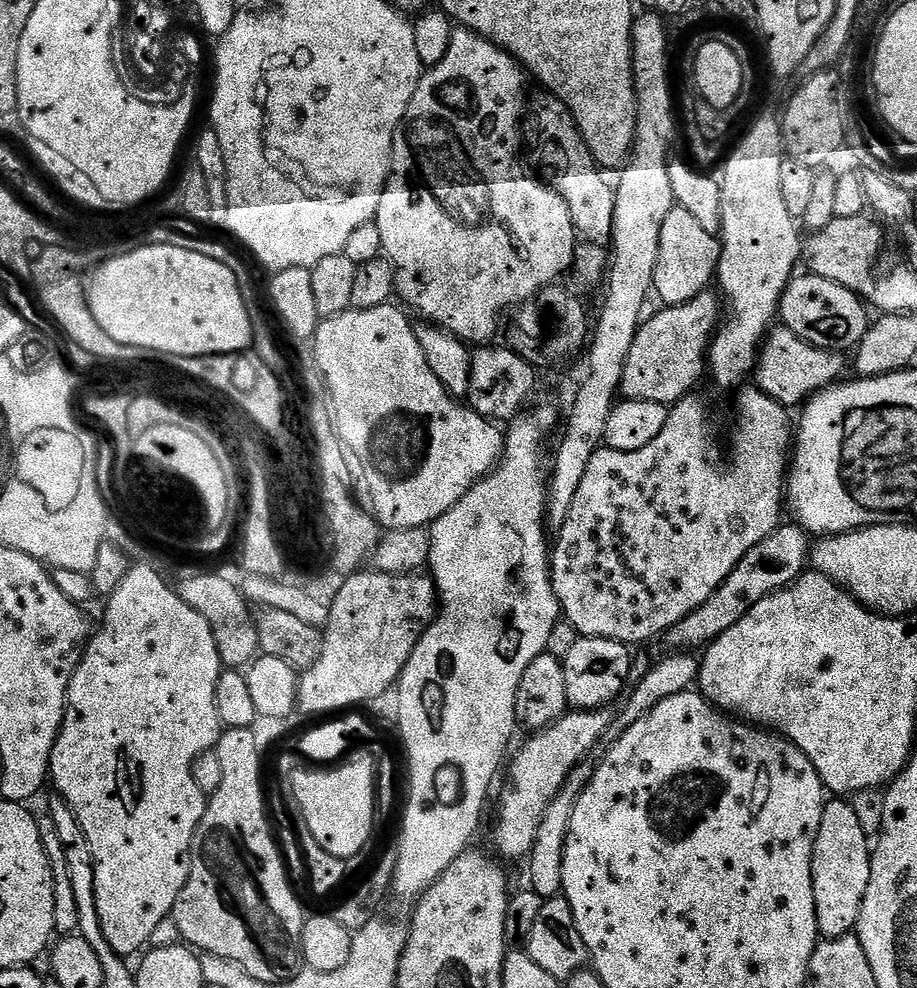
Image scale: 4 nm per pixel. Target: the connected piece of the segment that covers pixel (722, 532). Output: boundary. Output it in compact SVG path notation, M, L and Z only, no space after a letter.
M744 386L744 387L741 387L741 388L740 388L740 389L739 389L739 392L738 392L738 394L740 394L740 397L738 397L738 398L737 398L737 400L736 400L736 408L737 408L737 410L738 410L738 411L740 411L740 429L738 429L738 430L737 430L737 432L736 432L736 456L732 456L732 457L730 457L730 458L729 458L729 460L728 460L728 461L726 461L726 462L725 462L725 464L724 464L724 468L723 468L723 466L722 466L722 465L720 465L720 460L719 460L719 458L718 458L718 457L716 457L716 444L715 444L715 442L714 442L714 441L712 441L712 420L711 420L711 418L710 418L710 417L708 417L708 408L707 408L707 406L706 406L706 405L704 405L704 404L703 404L703 402L702 402L702 401L700 401L700 400L699 400L699 398L698 398L698 397L696 397L696 394L689 394L689 395L687 395L687 396L685 396L685 397L684 397L684 399L682 399L682 400L678 400L678 401L676 401L676 403L675 403L675 404L673 404L673 405L671 405L671 408L670 408L670 411L669 411L669 414L668 414L668 417L667 417L667 418L666 418L666 426L662 426L662 434L658 434L658 438L654 438L654 442L650 442L650 446L642 446L642 450L634 450L634 451L633 451L633 452L619 452L619 451L618 451L618 450L614 450L614 449L613 449L613 448L610 448L610 447L607 447L607 446L604 446L604 447L601 447L601 449L600 449L600 451L598 451L598 452L596 452L596 453L595 453L595 454L594 454L594 458L590 458L590 466L586 466L586 474L585 474L585 475L584 475L584 477L583 477L583 478L582 478L582 486L578 486L578 494L577 494L577 495L576 495L576 497L575 497L575 498L574 498L574 506L573 506L573 507L572 507L572 509L571 509L571 510L570 510L570 518L566 518L566 526L562 526L562 530L561 530L561 531L560 531L560 533L558 533L558 535L557 535L557 536L556 536L556 537L555 537L555 540L554 540L554 547L553 547L553 548L552 548L552 549L551 549L551 552L550 552L550 567L551 567L551 570L552 570L552 589L553 589L553 590L554 590L554 594L555 594L555 595L556 595L556 597L557 597L557 598L558 598L558 602L559 602L559 603L560 603L560 610L561 610L561 613L562 613L562 616L563 616L563 619L564 619L564 620L565 620L565 621L567 621L567 620L569 620L569 622L570 622L570 623L572 623L572 624L573 624L573 626L574 626L574 627L576 627L576 628L577 628L577 630L578 630L578 631L577 631L577 633L579 633L579 635L580 635L580 636L597 636L597 637L598 637L598 638L610 638L610 639L611 639L611 640L617 640L617 641L618 641L618 642L622 642L622 643L623 643L623 644L626 644L626 645L629 645L629 646L637 646L637 645L636 645L636 644L644 644L644 643L646 643L646 642L647 642L647 640L652 640L652 639L654 639L654 638L655 638L655 636L660 636L660 637L663 637L663 636L664 636L664 635L665 635L665 634L667 634L667 632L669 632L669 630L670 630L670 629L671 629L671 628L672 628L672 627L673 627L673 626L675 626L675 625L676 625L676 624L677 624L677 623L678 623L678 622L682 622L682 618L686 618L686 617L687 617L687 616L688 616L688 615L689 615L689 614L691 614L691 612L693 612L693 611L694 611L694 610L698 610L698 609L699 609L699 608L700 608L700 607L701 607L701 606L702 606L702 605L703 605L703 604L704 604L704 603L706 603L706 602L707 602L707 601L708 601L708 599L710 599L710 598L711 598L711 597L712 597L712 595L714 595L714 594L715 594L715 593L716 593L716 587L718 587L718 585L719 585L719 584L720 584L720 583L722 583L722 581L723 581L723 580L724 580L724 579L726 579L726 578L727 578L727 577L728 577L728 576L729 576L729 575L730 575L730 574L731 574L731 573L732 573L732 571L733 571L733 570L734 570L734 566L738 566L738 562L742 562L742 558L743 558L743 557L744 557L744 555L746 555L746 553L747 553L747 552L749 552L749 550L751 550L751 548L753 548L753 547L754 547L754 546L758 546L758 542L762 542L762 541L763 541L763 540L764 540L764 539L765 539L765 538L766 538L766 537L767 537L767 536L769 536L769 534L770 534L770 533L771 533L771 532L772 532L772 531L773 531L773 530L775 530L775 529L776 529L776 528L777 528L777 526L778 526L778 525L779 525L779 524L780 524L780 523L781 523L781 520L782 520L782 517L780 517L780 504L781 504L781 508L782 508L782 501L783 501L783 500L784 500L784 499L785 499L785 496L786 496L786 473L787 473L787 471L788 471L788 469L789 469L789 467L790 467L790 449L791 449L791 448L792 448L792 447L793 447L793 444L794 444L794 420L793 420L793 417L792 417L792 420L791 420L791 418L790 418L790 417L788 417L788 416L791 416L791 415L790 415L790 412L789 412L789 409L786 409L786 408L784 408L784 407L783 407L783 406L781 406L781 405L780 405L780 403L778 403L778 402L777 402L777 401L776 401L776 400L775 400L775 399L774 399L774 398L770 398L770 397L769 397L769 396L768 396L768 395L766 395L766 393L765 393L765 392L763 392L763 390L761 390L761 389L760 389L760 388L757 388L757 387L755 387L755 386Z

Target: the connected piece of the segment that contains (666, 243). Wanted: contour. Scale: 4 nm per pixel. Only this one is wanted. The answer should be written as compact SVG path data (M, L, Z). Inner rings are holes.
M674 207L662 222L662 238L658 246L655 295L664 299L665 305L685 304L698 294L709 291L708 284L717 279L722 244L717 237L706 234L706 229L690 215L690 210Z

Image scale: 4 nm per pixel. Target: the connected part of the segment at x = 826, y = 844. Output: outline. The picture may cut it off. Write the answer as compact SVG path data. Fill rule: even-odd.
M832 798L824 805L822 826L812 855L814 900L821 937L833 940L849 935L859 925L866 886L870 886L873 849L868 848L870 834L862 830L854 806L844 798Z

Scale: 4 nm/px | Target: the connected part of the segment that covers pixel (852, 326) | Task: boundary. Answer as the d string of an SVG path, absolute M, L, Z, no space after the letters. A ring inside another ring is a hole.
M793 275L780 299L779 315L783 327L789 328L799 340L810 342L816 348L825 348L828 352L844 354L847 348L855 349L870 327L870 308L864 297L854 288L830 282L830 278L800 275Z

